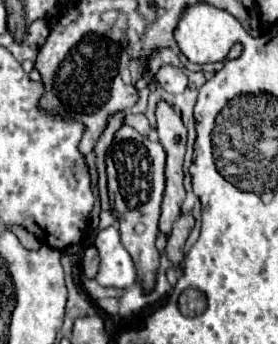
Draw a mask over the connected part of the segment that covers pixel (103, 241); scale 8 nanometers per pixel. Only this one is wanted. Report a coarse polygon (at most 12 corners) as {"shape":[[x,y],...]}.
{"shape":[[117,225],[99,231],[103,287],[127,289],[137,271]]}

